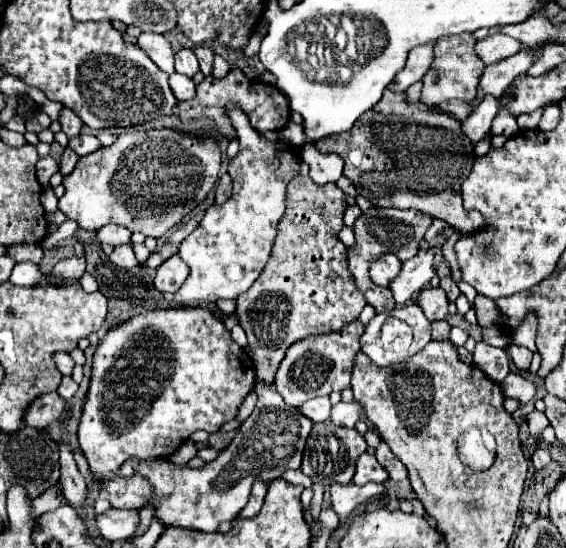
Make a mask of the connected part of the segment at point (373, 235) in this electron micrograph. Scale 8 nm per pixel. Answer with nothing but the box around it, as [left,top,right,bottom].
[349,206,433,312]

